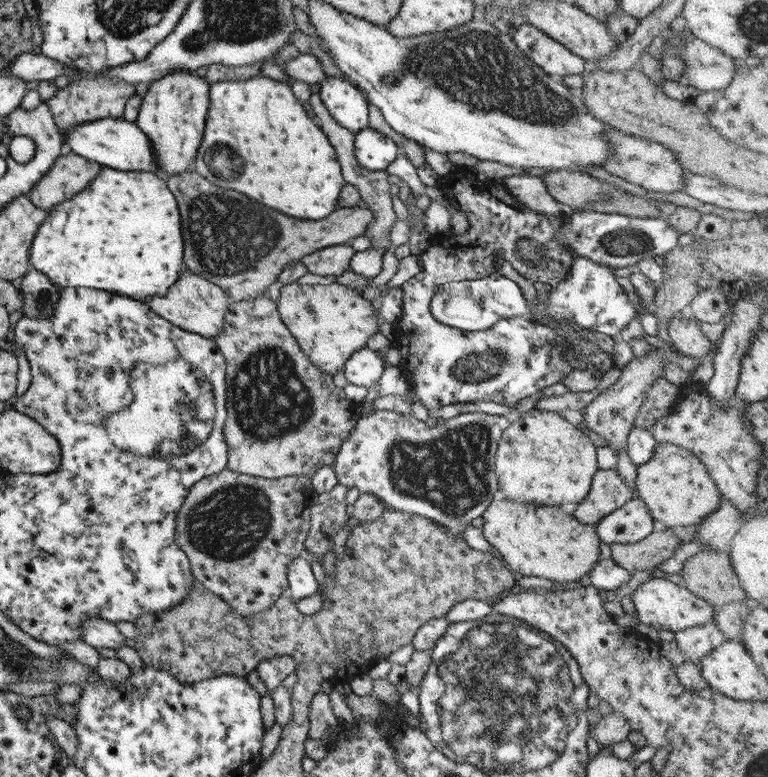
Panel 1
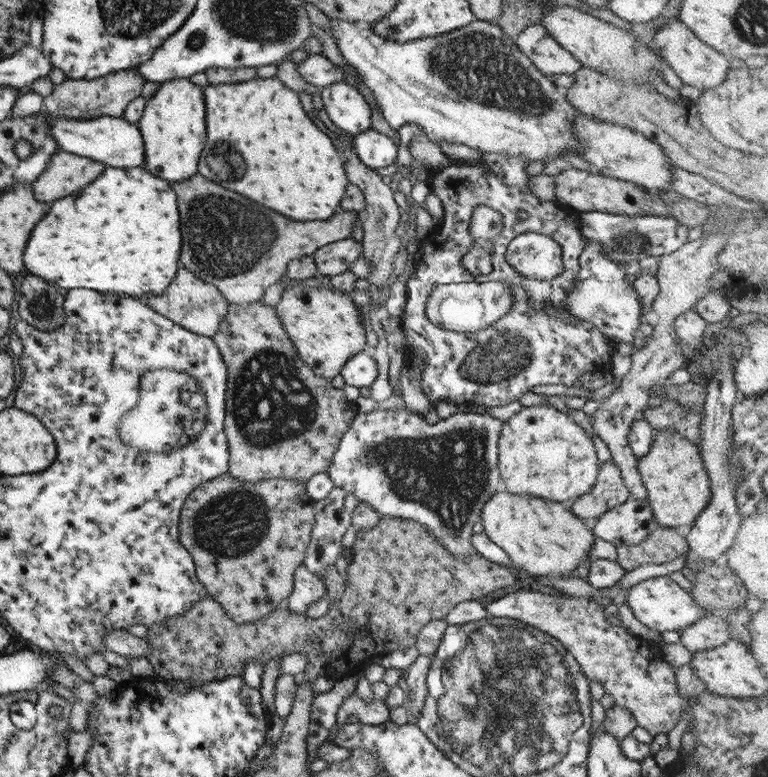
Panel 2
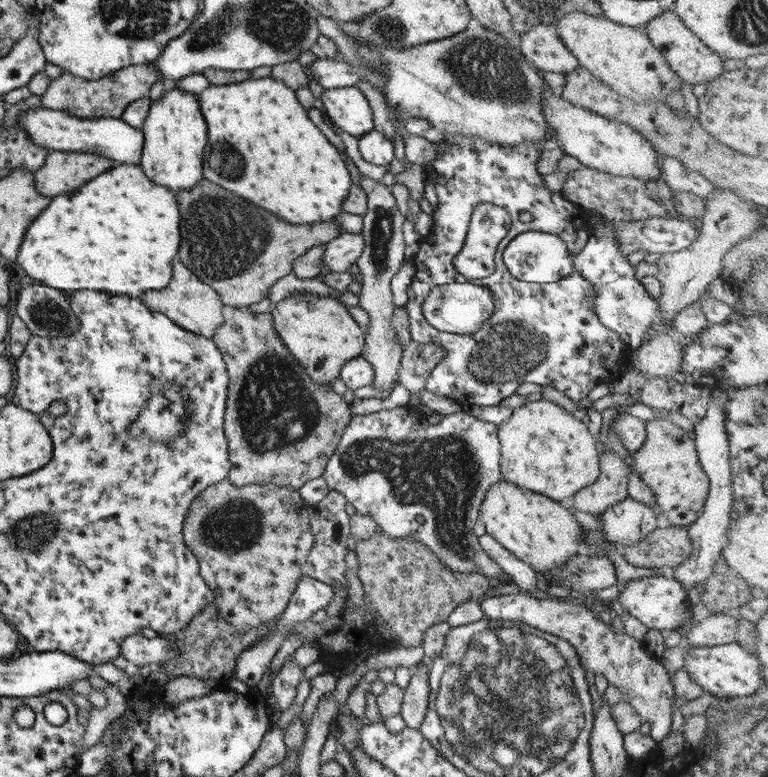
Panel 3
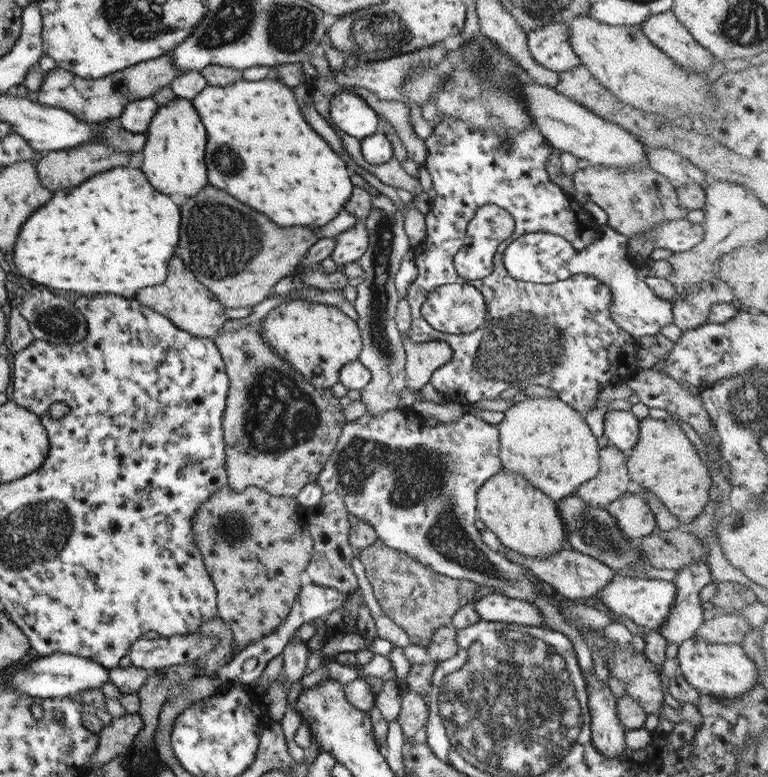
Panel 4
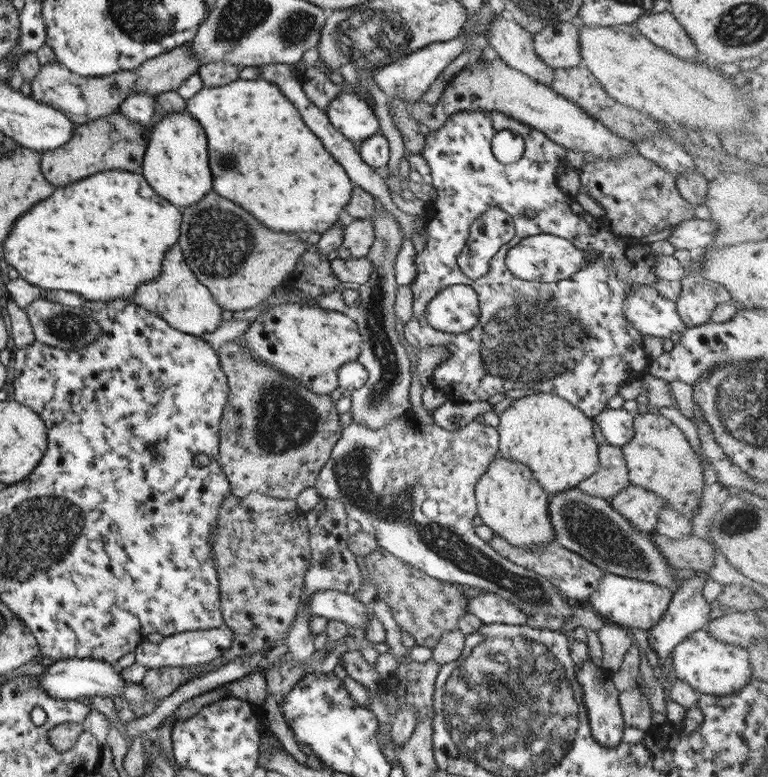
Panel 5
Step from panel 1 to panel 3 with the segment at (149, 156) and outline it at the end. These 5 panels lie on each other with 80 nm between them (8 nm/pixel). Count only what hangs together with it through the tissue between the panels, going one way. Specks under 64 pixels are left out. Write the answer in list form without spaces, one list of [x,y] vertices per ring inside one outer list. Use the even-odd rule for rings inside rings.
[[[39,106],[24,110],[17,121],[19,125],[23,125],[23,131],[30,136],[33,144],[49,151],[95,153],[111,159],[115,167],[119,164],[135,164],[140,160],[144,139],[142,132],[129,127],[120,118],[80,119],[68,115],[65,111]]]

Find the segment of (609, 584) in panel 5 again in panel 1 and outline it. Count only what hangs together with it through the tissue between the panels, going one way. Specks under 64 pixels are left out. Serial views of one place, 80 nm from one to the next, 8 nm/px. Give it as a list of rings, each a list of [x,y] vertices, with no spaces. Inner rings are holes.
[[[652,575],[649,580],[639,584],[630,594],[637,620],[656,631],[677,632],[686,628],[713,621],[713,607],[702,598],[691,594],[684,586],[677,586],[659,575]]]

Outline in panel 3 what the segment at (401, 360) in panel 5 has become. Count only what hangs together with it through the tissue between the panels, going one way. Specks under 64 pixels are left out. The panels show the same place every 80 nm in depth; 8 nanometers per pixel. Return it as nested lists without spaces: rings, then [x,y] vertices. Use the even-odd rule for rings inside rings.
[[[361,175],[359,182],[355,182],[366,194],[366,211],[362,215],[362,233],[364,247],[359,258],[354,262],[361,277],[358,306],[367,312],[369,324],[364,332],[364,347],[361,356],[373,369],[373,388],[379,392],[392,390],[391,384],[398,383],[397,370],[401,361],[401,346],[395,339],[395,332],[391,328],[390,318],[394,311],[392,294],[390,291],[391,277],[398,271],[403,257],[403,230],[401,225],[405,217],[397,210],[390,189],[383,183]]]

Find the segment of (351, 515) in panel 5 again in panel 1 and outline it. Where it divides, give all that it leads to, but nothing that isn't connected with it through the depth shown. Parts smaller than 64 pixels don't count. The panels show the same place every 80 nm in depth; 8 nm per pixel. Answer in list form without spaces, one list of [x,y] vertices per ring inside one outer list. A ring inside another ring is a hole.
[[[389,410],[371,411],[362,414],[354,422],[350,434],[346,435],[335,453],[331,469],[337,483],[347,488],[355,486],[360,494],[372,494],[385,509],[422,516],[443,526],[448,534],[462,535],[471,520],[481,516],[493,498],[499,496],[494,474],[494,454],[497,441],[509,423],[505,416],[469,412],[447,418],[429,428],[411,414],[403,416]]]

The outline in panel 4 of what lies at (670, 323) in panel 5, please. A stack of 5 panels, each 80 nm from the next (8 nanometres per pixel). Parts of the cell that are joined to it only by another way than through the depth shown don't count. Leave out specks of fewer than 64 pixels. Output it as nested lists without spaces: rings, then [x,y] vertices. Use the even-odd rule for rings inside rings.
[[[607,223],[600,226],[599,232],[598,238],[581,250],[574,249],[570,242],[555,234],[523,234],[505,247],[502,252],[502,263],[515,280],[535,284],[551,284],[565,280],[571,275],[591,275],[610,288],[610,315],[619,330],[627,332],[636,341],[641,336],[659,333],[661,326],[673,320],[671,302],[653,295],[647,285],[635,277],[636,267],[628,261],[626,255],[628,237],[611,230]]]

